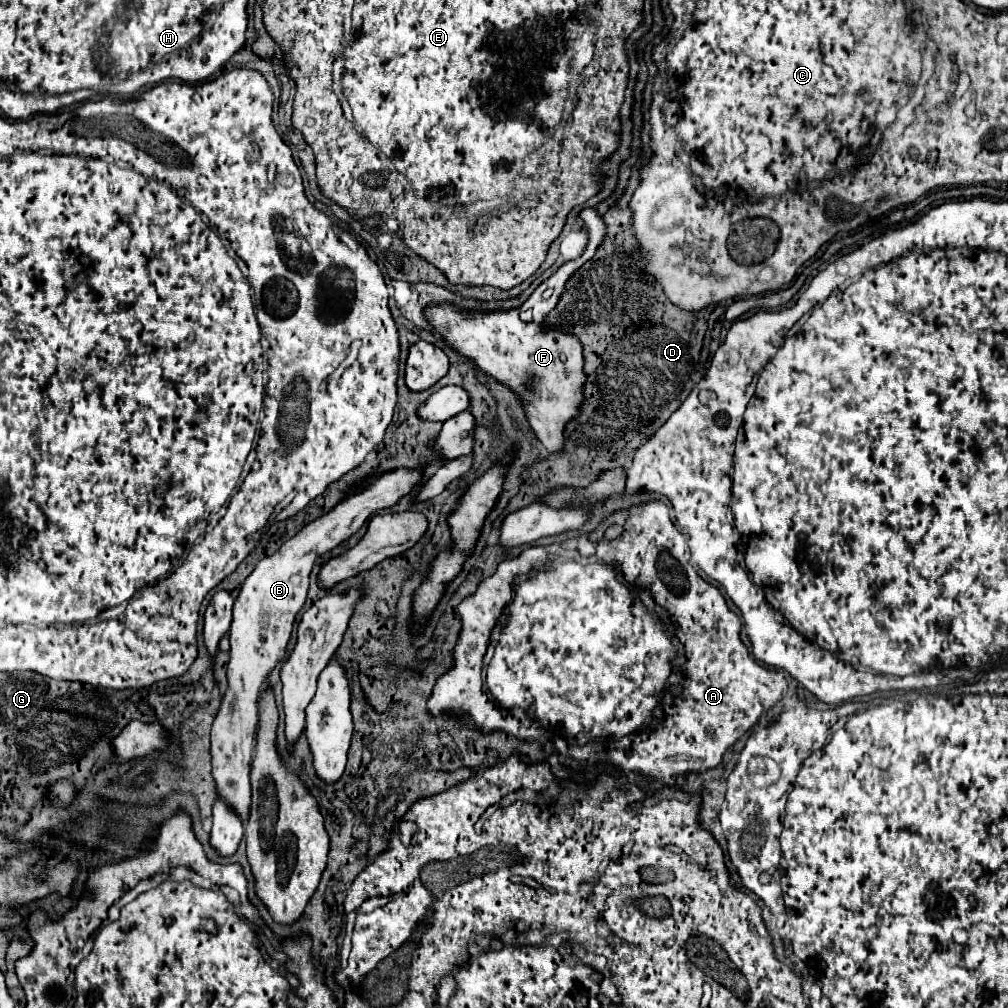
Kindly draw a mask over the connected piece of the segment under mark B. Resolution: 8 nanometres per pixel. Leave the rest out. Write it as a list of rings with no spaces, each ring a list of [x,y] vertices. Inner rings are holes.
[[[408,469],[380,475],[362,493],[352,495],[344,503],[336,505],[336,509],[332,509],[330,513],[308,523],[300,533],[282,543],[274,555],[264,557],[256,565],[254,573],[244,581],[240,595],[234,603],[234,619],[230,627],[228,691],[212,725],[212,775],[216,779],[216,789],[220,799],[240,817],[240,821],[244,821],[244,825],[250,815],[248,773],[254,749],[254,733],[258,725],[260,687],[266,681],[268,673],[274,669],[274,665],[284,657],[296,613],[302,609],[308,595],[308,575],[312,571],[314,559],[352,537],[370,515],[380,509],[392,507],[400,497],[408,495],[418,481],[420,471]],[[260,615],[270,617],[270,625],[266,629],[260,625]]]

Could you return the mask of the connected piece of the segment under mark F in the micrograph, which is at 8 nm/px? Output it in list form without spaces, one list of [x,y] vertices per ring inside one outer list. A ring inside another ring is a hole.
[[[584,209],[580,213],[580,219],[584,221],[590,237],[586,251],[578,259],[564,263],[520,307],[520,309],[530,309],[534,313],[534,323],[520,321],[520,309],[498,311],[498,313],[458,313],[458,309],[448,303],[426,307],[428,321],[434,325],[434,329],[444,337],[444,341],[452,349],[456,349],[458,353],[474,361],[490,377],[502,381],[504,385],[510,385],[514,393],[526,399],[524,407],[526,407],[530,427],[550,453],[560,453],[564,449],[564,429],[568,421],[578,415],[578,405],[582,405],[582,385],[586,381],[586,375],[582,373],[584,361],[582,361],[580,339],[570,333],[546,331],[542,329],[542,323],[546,319],[546,313],[550,313],[550,309],[558,305],[558,295],[562,295],[568,277],[576,269],[580,269],[590,257],[594,257],[598,245],[602,243],[602,237],[606,237],[606,223],[602,221],[596,209]],[[528,379],[532,381],[532,389],[526,387]]]

